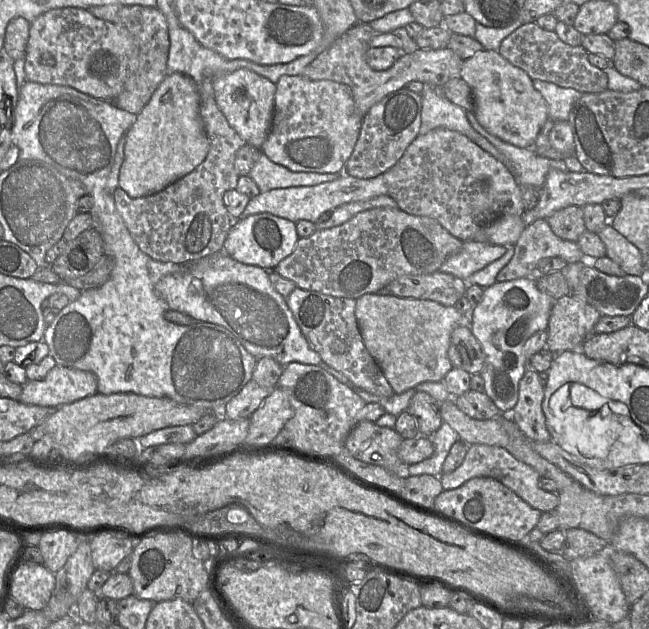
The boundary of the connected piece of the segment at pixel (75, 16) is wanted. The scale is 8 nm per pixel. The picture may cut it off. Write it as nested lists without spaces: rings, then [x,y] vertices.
[[[55,8],[31,23],[24,57],[27,81],[69,86],[112,101],[124,88],[130,60],[135,58],[135,40],[124,26],[99,19],[88,9]]]

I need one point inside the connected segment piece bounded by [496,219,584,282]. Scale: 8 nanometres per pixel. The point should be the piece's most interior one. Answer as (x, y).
(537, 241)

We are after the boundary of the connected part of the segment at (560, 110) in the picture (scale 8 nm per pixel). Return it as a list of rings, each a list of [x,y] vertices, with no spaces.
[[[533,80],[533,86],[548,105],[548,119],[554,121],[568,121],[573,104],[583,94],[573,88],[560,87],[542,80]]]

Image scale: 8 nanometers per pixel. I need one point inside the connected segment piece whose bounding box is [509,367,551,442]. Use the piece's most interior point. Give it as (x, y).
(528, 415)

